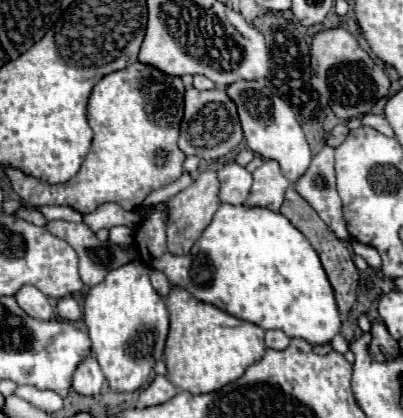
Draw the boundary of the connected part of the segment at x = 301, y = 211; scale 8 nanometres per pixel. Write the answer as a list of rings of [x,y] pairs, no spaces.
[[[294,188],[286,190],[286,198],[284,198],[284,204],[282,204],[280,212],[310,240],[310,244],[318,252],[318,256],[322,260],[322,266],[324,266],[324,270],[328,274],[328,280],[330,280],[330,284],[334,288],[340,314],[346,318],[348,312],[352,310],[352,306],[356,304],[356,292],[358,292],[358,282],[360,282],[360,272],[358,272],[358,268],[352,262],[352,254],[350,254],[348,244],[342,242],[342,240],[338,240],[332,234],[332,230],[322,222],[322,218],[316,214],[316,210]]]

